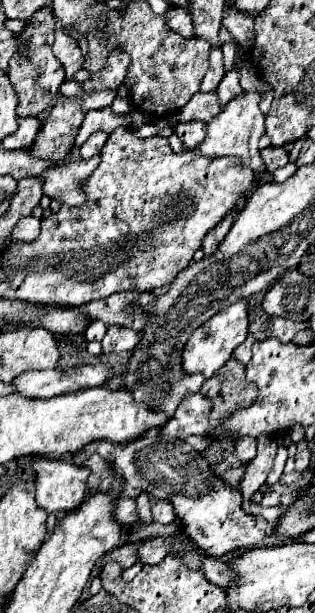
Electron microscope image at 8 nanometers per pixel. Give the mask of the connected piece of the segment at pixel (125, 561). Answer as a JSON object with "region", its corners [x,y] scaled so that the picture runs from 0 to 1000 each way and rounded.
{"region":[[[422,878],[410,887],[397,887],[375,896],[333,904],[314,920],[314,928],[327,930],[330,923],[349,915],[375,917],[394,928],[403,928],[429,920],[435,914],[438,892],[422,889],[432,878]]]}

